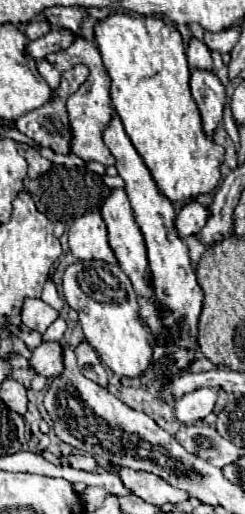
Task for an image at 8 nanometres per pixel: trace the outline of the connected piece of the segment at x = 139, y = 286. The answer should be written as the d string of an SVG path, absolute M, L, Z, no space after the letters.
M112 188L110 196L104 198L102 202L102 218L108 226L108 240L110 240L110 246L118 258L118 264L120 268L126 272L126 276L130 278L136 294L138 294L138 302L140 302L140 312L142 312L142 318L146 320L150 332L156 336L160 332L160 310L158 306L154 304L154 298L152 298L152 290L150 290L150 268L148 268L148 260L146 260L146 246L144 246L144 238L142 238L142 232L134 220L134 214L132 214L132 208L130 208L130 200L128 200L128 194L124 188Z

